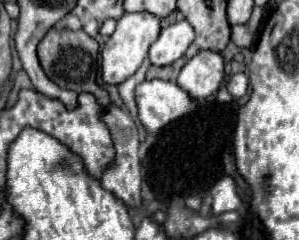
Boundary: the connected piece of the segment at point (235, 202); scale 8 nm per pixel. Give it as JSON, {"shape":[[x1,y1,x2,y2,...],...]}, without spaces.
{"shape":[[222,176,212,188,212,196,214,196,212,210,216,214,226,212,226,210,238,210,242,206,242,200,236,192,236,182,232,176]]}

